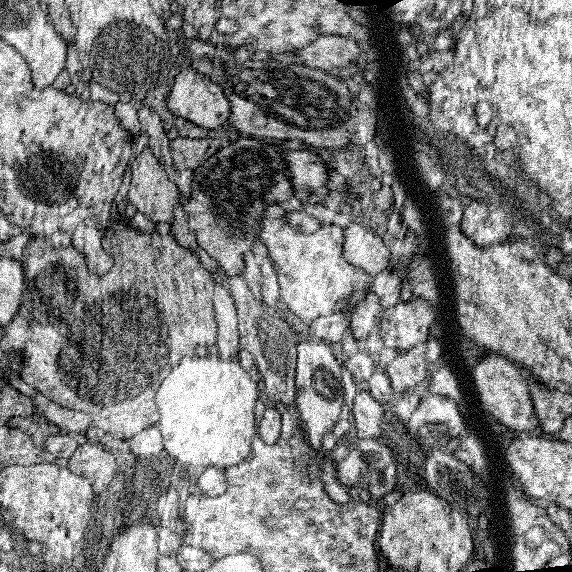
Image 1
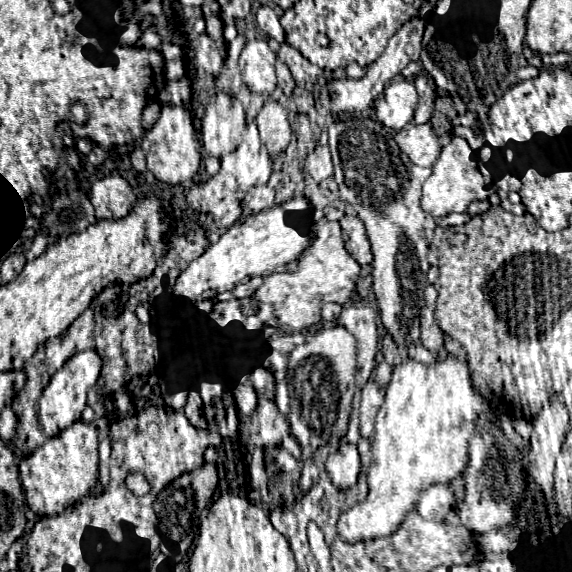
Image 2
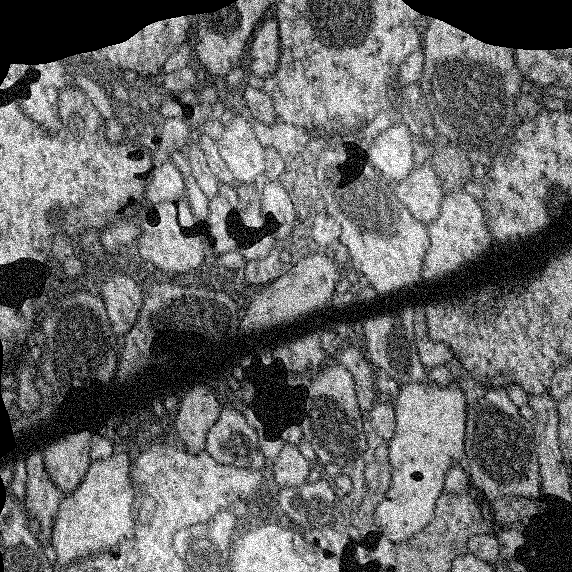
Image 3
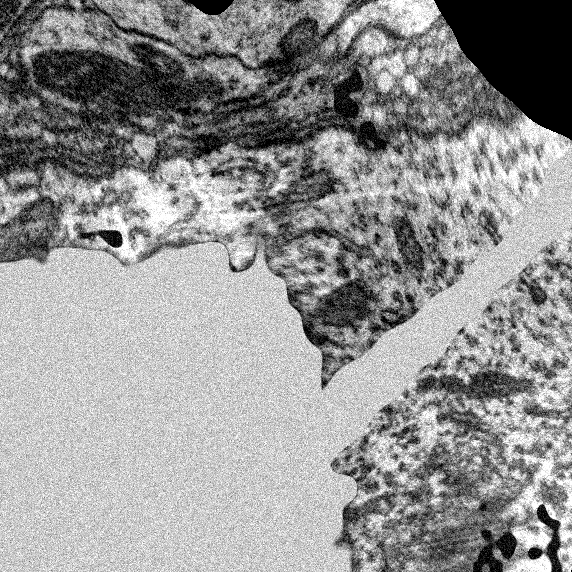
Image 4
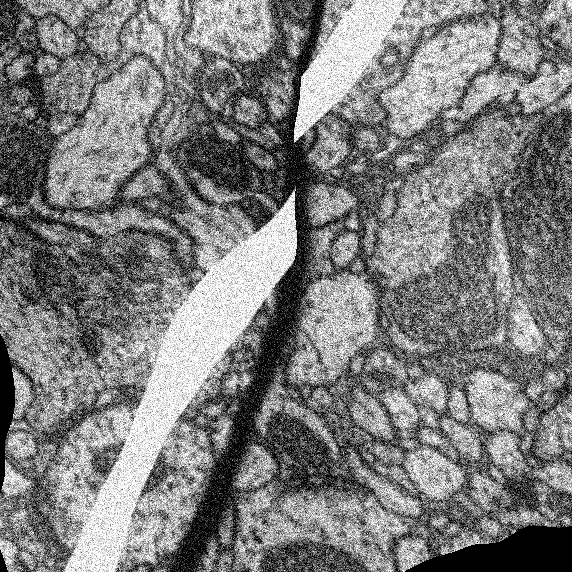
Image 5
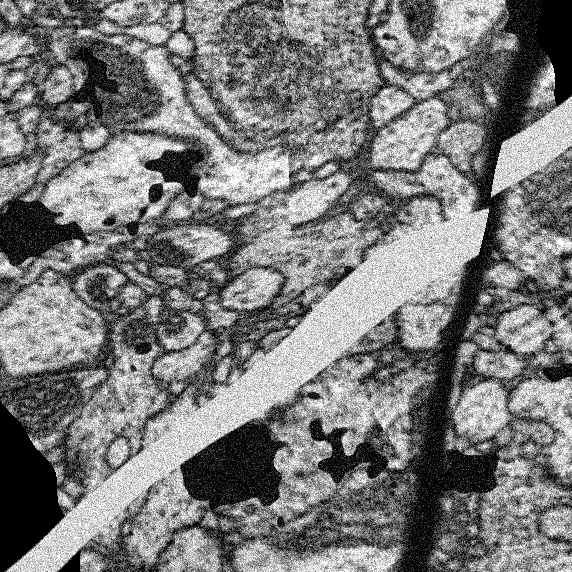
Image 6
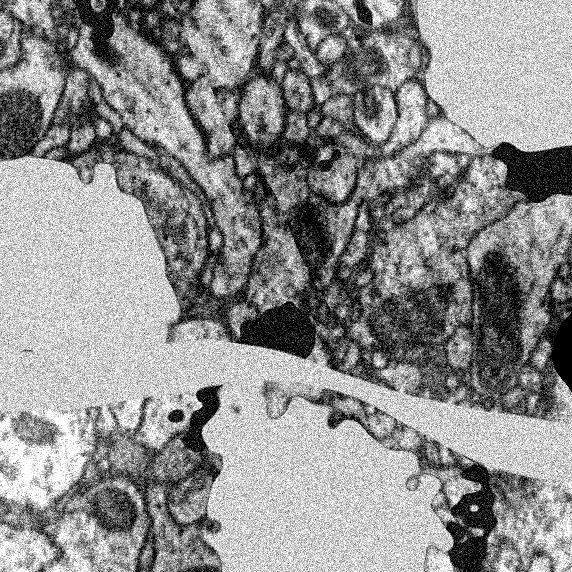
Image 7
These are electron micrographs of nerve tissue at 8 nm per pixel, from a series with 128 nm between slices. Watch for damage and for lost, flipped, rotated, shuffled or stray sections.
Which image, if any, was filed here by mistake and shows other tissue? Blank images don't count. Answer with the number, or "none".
4

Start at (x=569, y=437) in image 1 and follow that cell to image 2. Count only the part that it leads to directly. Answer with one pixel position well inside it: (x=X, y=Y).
(x=6, y=427)

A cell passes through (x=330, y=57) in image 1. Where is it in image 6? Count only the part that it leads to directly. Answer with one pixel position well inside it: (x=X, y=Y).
(x=506, y=298)

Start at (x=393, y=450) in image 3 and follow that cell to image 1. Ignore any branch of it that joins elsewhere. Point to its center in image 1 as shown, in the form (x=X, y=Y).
(x=207, y=407)

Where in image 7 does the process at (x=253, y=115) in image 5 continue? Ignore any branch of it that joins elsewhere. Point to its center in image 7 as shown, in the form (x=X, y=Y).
(x=332, y=47)

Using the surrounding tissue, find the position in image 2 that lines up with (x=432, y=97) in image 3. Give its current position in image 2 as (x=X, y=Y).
(x=436, y=63)

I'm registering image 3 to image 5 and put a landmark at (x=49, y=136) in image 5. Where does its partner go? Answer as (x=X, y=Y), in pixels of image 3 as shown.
(x=466, y=470)

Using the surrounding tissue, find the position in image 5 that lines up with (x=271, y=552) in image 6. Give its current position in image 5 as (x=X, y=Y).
(x=553, y=126)

